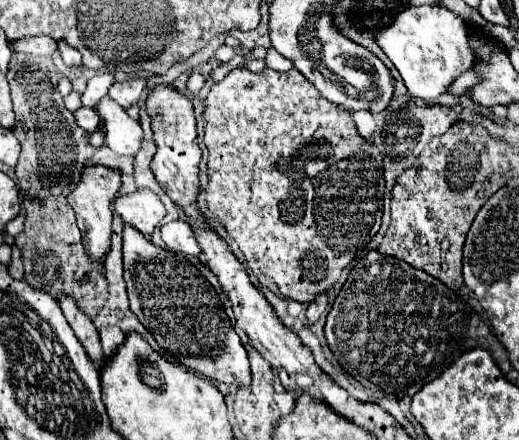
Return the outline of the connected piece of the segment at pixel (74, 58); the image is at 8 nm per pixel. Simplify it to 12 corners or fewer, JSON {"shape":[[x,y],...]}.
{"shape":[[57,41],[67,67],[81,65],[81,53],[67,41]]}

